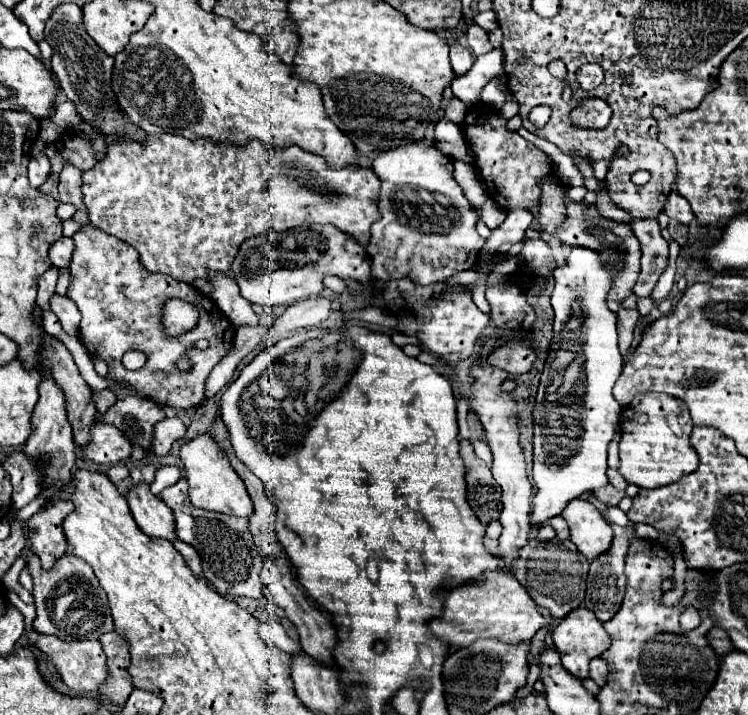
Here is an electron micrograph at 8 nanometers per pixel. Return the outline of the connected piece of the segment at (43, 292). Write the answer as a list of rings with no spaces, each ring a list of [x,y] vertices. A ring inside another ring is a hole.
[[[51,267],[43,277],[39,277],[39,287],[37,287],[37,303],[43,309],[49,309],[49,299],[55,293],[55,283],[57,283],[57,269]]]

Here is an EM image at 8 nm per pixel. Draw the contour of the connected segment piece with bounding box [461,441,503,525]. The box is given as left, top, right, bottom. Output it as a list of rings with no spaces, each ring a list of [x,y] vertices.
[[[461,441],[461,457],[467,467],[467,499],[483,525],[497,521],[501,513],[501,489],[491,469],[481,461],[469,441]]]

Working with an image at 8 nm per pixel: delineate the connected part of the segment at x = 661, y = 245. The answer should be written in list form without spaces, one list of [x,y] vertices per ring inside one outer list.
[[[655,219],[633,221],[633,233],[641,243],[641,275],[633,287],[633,295],[649,297],[657,279],[669,263],[669,243],[661,237],[661,229]]]

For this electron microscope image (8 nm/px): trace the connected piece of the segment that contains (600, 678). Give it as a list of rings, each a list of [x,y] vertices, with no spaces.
[[[597,657],[595,661],[591,661],[591,679],[593,679],[599,687],[605,685],[605,681],[607,681],[607,673],[609,673],[607,663],[605,663],[601,657]]]

